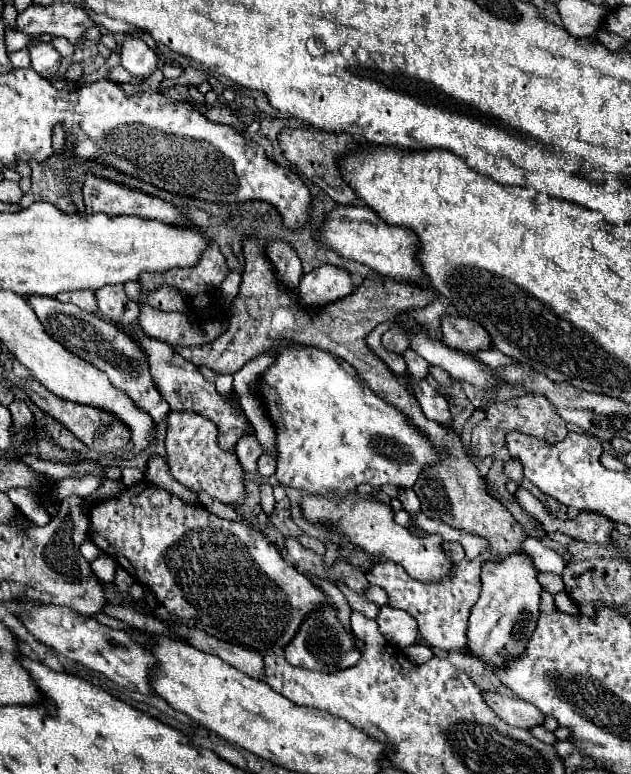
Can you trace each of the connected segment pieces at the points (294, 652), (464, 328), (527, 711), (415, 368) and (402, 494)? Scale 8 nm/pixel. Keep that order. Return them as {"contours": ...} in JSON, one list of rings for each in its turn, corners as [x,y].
{"contours":[[[[330,601],[322,603],[302,621],[294,639],[284,647],[284,653],[294,667],[304,667],[310,671],[320,671],[320,673],[336,673],[336,671],[354,667],[360,661],[360,649],[356,647],[356,639],[340,623],[338,609]]],[[[442,317],[442,343],[458,351],[482,351],[490,347],[488,333],[470,319],[464,317]]],[[[482,691],[482,699],[502,721],[506,721],[512,727],[530,729],[544,721],[542,711],[538,711],[534,705],[530,705],[518,697],[500,695],[496,691]]],[[[412,349],[405,351],[402,356],[408,365],[408,371],[410,371],[412,379],[414,379],[416,383],[427,376],[429,363],[425,359],[420,357]]],[[[400,489],[398,491],[398,499],[404,507],[404,511],[408,511],[410,515],[418,515],[420,513],[420,501],[416,497],[416,493],[412,489]]]]}

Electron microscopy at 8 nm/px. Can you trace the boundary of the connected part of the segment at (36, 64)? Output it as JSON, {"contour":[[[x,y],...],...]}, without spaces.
{"contour":[[[32,39],[26,49],[28,49],[30,59],[32,59],[32,69],[36,69],[38,75],[42,75],[42,77],[56,75],[62,57],[54,49],[52,43],[44,43],[40,39]]]}

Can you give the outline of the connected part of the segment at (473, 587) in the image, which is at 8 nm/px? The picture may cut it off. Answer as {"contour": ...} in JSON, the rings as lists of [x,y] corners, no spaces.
{"contour":[[[478,555],[476,559],[462,559],[450,569],[450,573],[444,579],[438,581],[412,579],[402,565],[384,561],[384,563],[376,563],[372,571],[366,575],[366,579],[370,585],[376,585],[386,591],[390,607],[404,609],[416,619],[418,631],[430,647],[438,647],[448,653],[458,651],[462,655],[470,655],[468,637],[466,637],[468,615],[480,593],[480,573],[484,561],[486,561],[484,555]]]}

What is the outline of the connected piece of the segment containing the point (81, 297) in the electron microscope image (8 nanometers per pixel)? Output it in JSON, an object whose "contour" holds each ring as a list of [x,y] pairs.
{"contour":[[[82,289],[82,291],[64,291],[64,293],[56,295],[56,299],[62,301],[62,303],[74,303],[74,305],[78,305],[80,309],[84,309],[88,313],[98,313],[94,291],[88,291],[88,289]]]}

